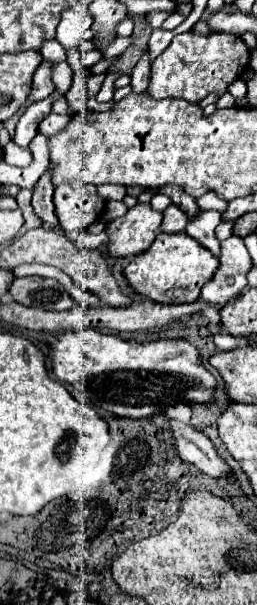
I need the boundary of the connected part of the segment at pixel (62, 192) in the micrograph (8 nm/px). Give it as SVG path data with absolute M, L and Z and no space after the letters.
M82 181L56 187L54 205L64 233L84 231L104 211L104 199L98 197L96 187Z

